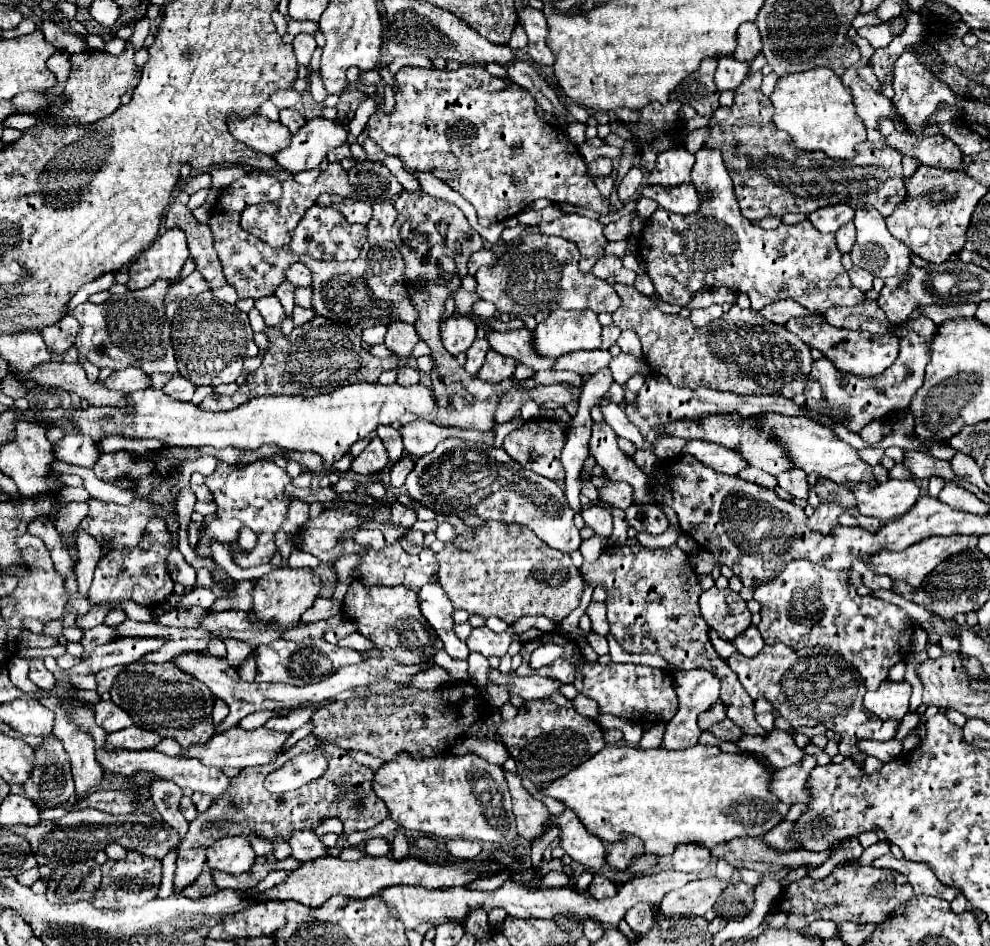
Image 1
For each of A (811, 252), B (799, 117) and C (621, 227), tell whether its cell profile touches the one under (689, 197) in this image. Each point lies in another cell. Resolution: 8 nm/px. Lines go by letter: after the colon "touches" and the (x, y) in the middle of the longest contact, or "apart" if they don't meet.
A: touches (687, 213)
B: apart
C: apart

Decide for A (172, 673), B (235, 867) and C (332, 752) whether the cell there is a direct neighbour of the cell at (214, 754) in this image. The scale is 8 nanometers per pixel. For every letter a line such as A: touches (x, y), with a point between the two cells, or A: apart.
A: touches (202, 744)
B: apart
C: touches (255, 765)

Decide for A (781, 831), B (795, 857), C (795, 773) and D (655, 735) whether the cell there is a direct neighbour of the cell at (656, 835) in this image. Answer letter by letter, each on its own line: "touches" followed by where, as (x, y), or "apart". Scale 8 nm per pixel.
A: touches (772, 828)
B: touches (737, 837)
C: touches (774, 794)
D: touches (648, 748)

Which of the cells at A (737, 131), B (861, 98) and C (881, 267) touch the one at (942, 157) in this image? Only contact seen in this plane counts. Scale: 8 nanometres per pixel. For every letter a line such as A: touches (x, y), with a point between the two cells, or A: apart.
A: touches (894, 147)
B: touches (881, 119)
C: apart

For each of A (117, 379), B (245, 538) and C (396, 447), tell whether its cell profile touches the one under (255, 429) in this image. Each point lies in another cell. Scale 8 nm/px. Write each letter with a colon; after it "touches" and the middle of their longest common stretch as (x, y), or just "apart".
A: touches (138, 390)
B: apart
C: touches (382, 424)

